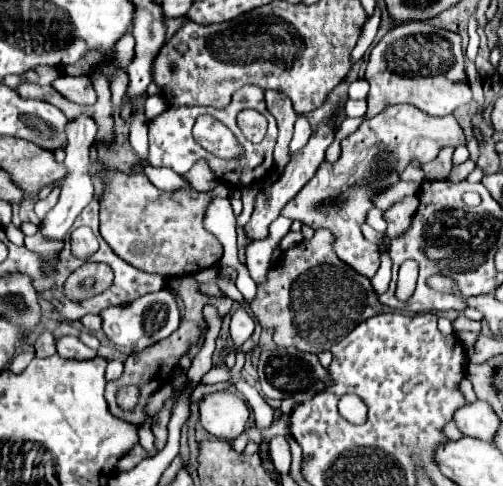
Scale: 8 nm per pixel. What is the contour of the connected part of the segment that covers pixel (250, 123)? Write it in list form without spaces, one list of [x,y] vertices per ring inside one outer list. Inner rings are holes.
[[[243,110],[237,116],[237,126],[245,134],[245,138],[253,143],[259,143],[265,136],[267,120],[256,110]]]

